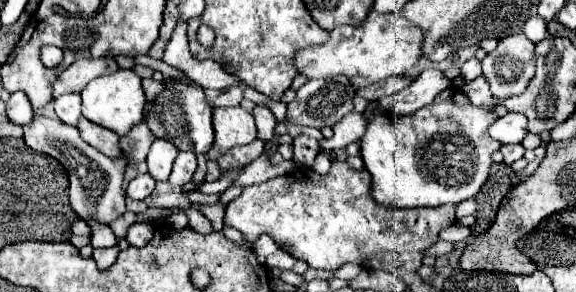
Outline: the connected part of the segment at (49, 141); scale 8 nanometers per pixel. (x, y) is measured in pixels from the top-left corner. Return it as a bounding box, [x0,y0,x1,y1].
[22,115,126,225]

